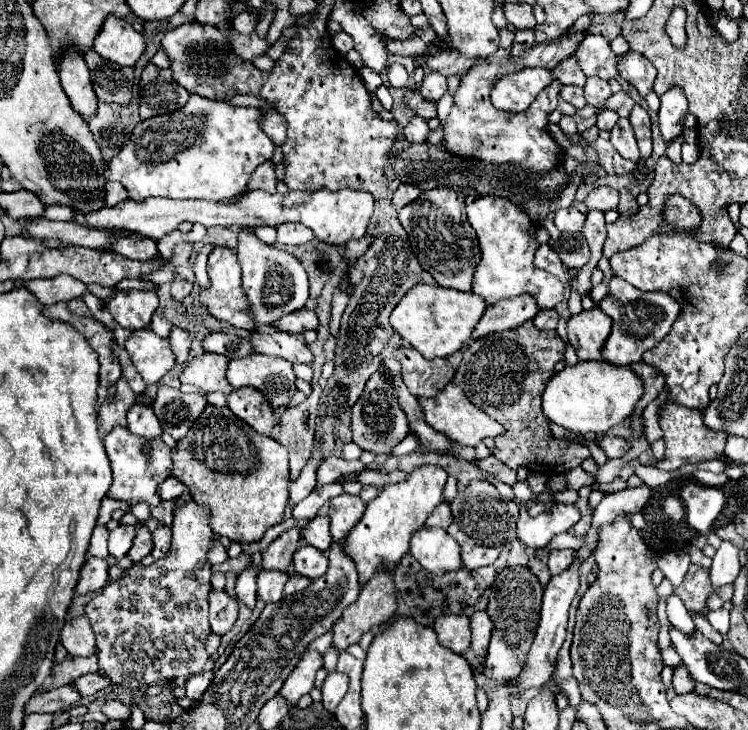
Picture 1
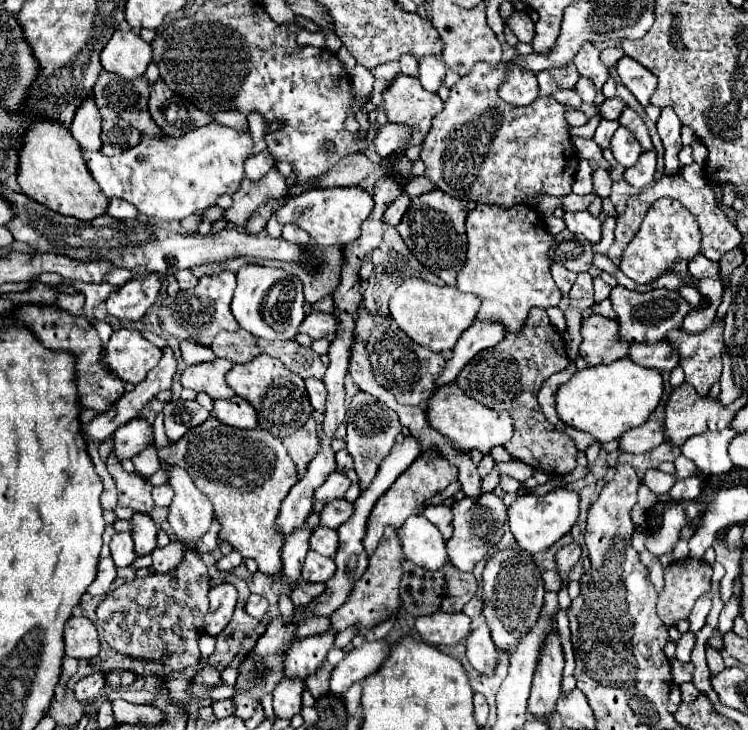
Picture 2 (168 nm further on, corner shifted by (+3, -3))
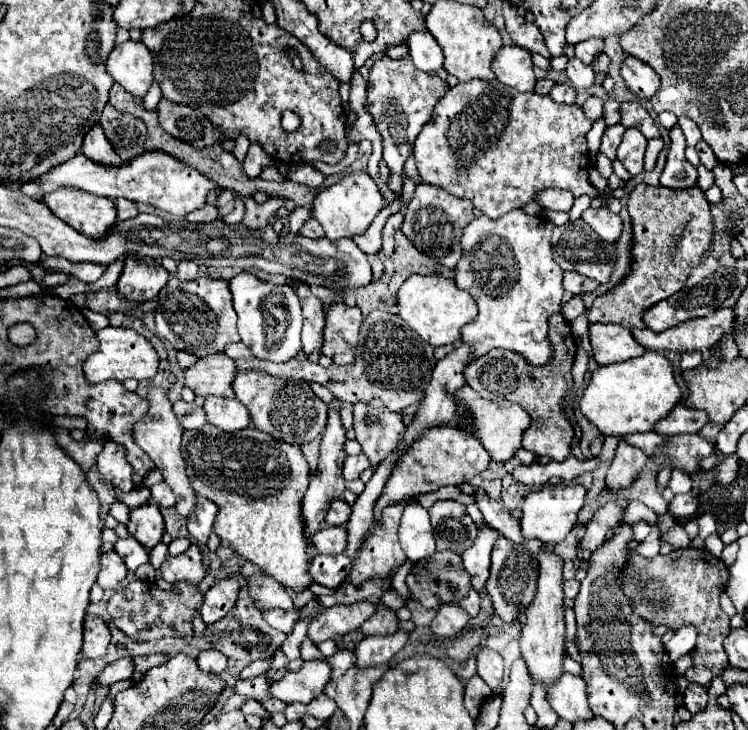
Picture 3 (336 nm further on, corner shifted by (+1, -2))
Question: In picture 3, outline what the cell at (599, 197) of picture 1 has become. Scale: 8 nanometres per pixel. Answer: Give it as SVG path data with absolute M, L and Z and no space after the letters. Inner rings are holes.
M549 188L549 192L541 192L541 196L537 196L537 202L547 210L569 212L575 202L575 196L561 188Z

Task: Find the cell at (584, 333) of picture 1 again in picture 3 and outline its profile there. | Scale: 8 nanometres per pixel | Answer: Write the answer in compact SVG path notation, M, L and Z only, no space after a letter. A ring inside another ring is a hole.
M591 324L589 340L593 348L593 360L599 366L623 362L645 352L645 348L633 340L631 332L619 324Z

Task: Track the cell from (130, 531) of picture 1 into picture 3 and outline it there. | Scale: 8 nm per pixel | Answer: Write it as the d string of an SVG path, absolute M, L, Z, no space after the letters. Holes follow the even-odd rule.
M133 536L119 538L115 542L115 552L123 558L127 570L131 570L131 572L135 572L141 564L149 562L149 552Z

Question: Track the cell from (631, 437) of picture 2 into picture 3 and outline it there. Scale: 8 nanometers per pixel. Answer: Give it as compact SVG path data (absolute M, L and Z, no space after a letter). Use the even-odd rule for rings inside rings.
M677 404L665 418L661 418L655 426L653 432L661 436L677 436L677 434L695 434L705 426L705 412L691 412L683 404Z

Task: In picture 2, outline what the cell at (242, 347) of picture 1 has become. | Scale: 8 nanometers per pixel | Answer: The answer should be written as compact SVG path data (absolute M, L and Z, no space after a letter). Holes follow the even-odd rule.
M181 341L179 349L181 349L181 359L185 361L185 365L197 365L197 363L205 363L205 361L215 359L215 353L211 349L197 345L193 341Z

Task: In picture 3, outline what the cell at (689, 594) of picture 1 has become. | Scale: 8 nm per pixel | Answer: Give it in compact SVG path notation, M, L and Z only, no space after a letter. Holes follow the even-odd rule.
M681 548L681 550L671 550L669 554L661 556L657 554L655 558L643 558L637 552L631 552L631 564L623 572L623 588L625 594L633 600L633 606L637 612L641 612L645 618L653 620L653 624L665 624L673 630L685 626L685 624L695 624L697 626L697 656L693 656L693 668L685 672L685 678L691 684L701 684L709 686L709 680L713 676L719 676L727 668L727 654L723 650L723 640L725 640L731 626L729 626L729 616L719 608L719 596L725 590L725 584L729 580L727 566L721 562L721 558L713 556L707 548Z

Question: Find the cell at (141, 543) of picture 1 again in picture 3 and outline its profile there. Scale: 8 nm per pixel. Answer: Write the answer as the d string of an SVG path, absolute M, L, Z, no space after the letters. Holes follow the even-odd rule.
M149 502L145 504L145 508L133 508L129 514L127 528L129 528L129 534L137 538L147 550L155 548L161 542L161 536L165 532L159 506Z

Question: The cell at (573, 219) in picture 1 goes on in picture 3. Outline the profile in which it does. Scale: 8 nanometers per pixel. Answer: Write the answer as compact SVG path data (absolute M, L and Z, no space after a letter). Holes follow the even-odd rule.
M605 206L597 210L587 208L581 214L581 220L589 224L603 242L615 242L621 236L621 218L617 214L611 214Z

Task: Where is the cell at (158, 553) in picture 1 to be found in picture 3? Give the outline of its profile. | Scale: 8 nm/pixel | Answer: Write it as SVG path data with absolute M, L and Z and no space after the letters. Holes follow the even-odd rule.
M193 542L187 552L179 554L179 556L167 556L167 560L161 564L159 568L161 578L165 582L177 582L177 580L185 580L189 584L199 584L207 572L201 564L201 550L199 546Z

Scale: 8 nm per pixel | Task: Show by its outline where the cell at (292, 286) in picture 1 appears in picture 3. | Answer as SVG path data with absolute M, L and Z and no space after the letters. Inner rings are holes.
M241 272L229 282L233 292L233 306L237 312L237 330L241 342L251 348L257 358L271 362L289 360L301 350L301 304L293 286L283 284L275 286L269 280L263 280L251 272Z

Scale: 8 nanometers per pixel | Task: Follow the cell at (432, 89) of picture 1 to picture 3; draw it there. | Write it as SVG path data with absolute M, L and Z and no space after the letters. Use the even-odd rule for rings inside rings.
M415 32L413 36L409 36L407 46L409 46L409 56L419 70L435 74L437 70L443 68L445 56L441 52L441 46L437 44L437 40L433 40L429 32Z

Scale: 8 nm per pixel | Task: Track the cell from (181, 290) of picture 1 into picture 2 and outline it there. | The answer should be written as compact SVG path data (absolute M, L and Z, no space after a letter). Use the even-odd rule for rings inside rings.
M181 269L177 275L177 281L179 281L179 287L183 289L183 291L187 291L187 289L193 289L195 285L197 285L197 277L191 273L191 269Z

